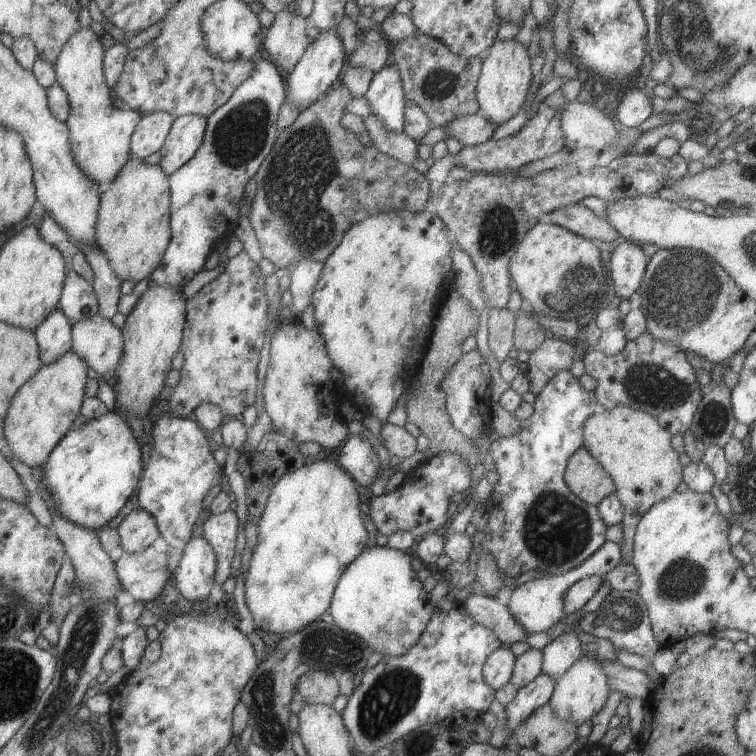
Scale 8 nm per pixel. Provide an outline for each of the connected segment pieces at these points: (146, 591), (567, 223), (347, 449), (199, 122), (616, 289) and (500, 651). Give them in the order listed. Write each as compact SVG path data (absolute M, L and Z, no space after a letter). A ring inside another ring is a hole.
M151 545L138 553L123 551L119 559L113 561L113 568L121 588L129 592L135 601L145 603L158 598L166 582L173 576L173 571L169 571L167 567L168 555L168 552L157 551Z
M577 203L556 208L549 213L549 218L553 224L594 242L613 242L619 237L606 218L595 216L587 207L577 206Z
M358 434L346 436L337 463L361 487L369 487L381 471L373 446Z
M185 115L174 117L159 153L159 168L169 176L183 166L201 146L206 118Z
M623 241L612 250L607 272L615 296L620 299L628 298L637 290L647 262L648 259L638 243Z
M499 647L487 656L483 663L482 674L485 684L497 690L504 684L509 683L511 673L513 672L515 657L508 648Z

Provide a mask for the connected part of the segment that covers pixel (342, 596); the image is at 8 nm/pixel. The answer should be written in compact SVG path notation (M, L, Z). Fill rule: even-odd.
M386 545L365 546L345 566L333 590L329 614L334 623L359 636L372 652L379 652L382 657L403 656L417 642L435 607L409 564L412 557L411 552Z

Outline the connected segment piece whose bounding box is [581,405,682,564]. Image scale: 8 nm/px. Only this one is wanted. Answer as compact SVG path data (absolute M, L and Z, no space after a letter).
M617 405L606 409L603 413L593 414L585 418L583 422L582 447L603 467L603 470L612 478L614 494L621 502L623 508L622 518L622 543L620 544L620 557L625 564L631 564L632 538L639 519L655 502L665 500L671 494L677 484L682 480L682 468L679 464L677 452L673 450L670 442L670 434L652 416L640 410Z

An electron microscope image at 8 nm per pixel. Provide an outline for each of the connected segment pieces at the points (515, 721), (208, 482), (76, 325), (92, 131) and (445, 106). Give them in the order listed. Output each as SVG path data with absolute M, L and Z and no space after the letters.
M539 673L529 684L518 689L511 700L503 703L507 730L514 732L531 712L547 703L555 682L547 674Z
M159 418L151 430L151 452L140 474L138 506L155 519L160 536L170 548L183 550L191 528L203 512L205 494L225 477L213 458L208 433L189 418Z
M94 314L83 321L71 322L71 350L80 356L85 364L108 378L113 375L121 362L121 329L110 320Z
M81 27L67 38L54 66L55 83L67 95L69 105L64 120L69 131L69 152L79 170L95 184L115 180L117 172L129 160L130 136L141 117L128 107L118 109L113 106L115 97L103 78L103 57L99 37L90 27Z
M418 31L415 34L411 34L409 38L405 38L405 40L391 43L390 56L390 61L399 70L405 102L418 105L426 114L433 127L445 126L445 124L453 122L457 116L465 116L465 114L475 114L475 112L478 112L476 84L479 78L482 56L468 59L461 58L449 52L441 41L421 34Z

